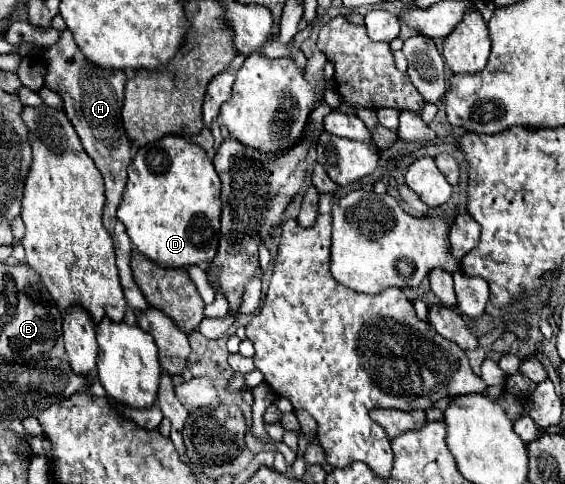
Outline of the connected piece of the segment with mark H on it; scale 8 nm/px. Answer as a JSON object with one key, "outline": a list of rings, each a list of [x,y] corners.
{"outline":[[[63,31],[57,45],[43,49],[41,57],[45,59],[47,65],[47,87],[57,91],[63,101],[65,101],[65,113],[69,117],[69,121],[73,123],[75,131],[81,137],[81,143],[85,147],[85,151],[89,153],[89,157],[95,161],[97,169],[101,171],[103,179],[105,179],[105,215],[103,215],[103,225],[105,229],[111,233],[113,241],[115,241],[115,253],[117,253],[117,267],[119,267],[119,281],[125,293],[125,299],[129,303],[131,309],[147,309],[147,301],[143,297],[143,293],[139,291],[135,279],[133,279],[133,271],[131,271],[131,241],[129,235],[123,227],[123,223],[117,219],[117,207],[127,183],[127,167],[131,163],[131,141],[121,125],[121,107],[123,107],[123,89],[127,83],[127,75],[123,71],[109,71],[103,67],[93,65],[91,61],[87,61],[83,57],[83,53],[79,51],[79,47],[75,45],[71,31]]]}

